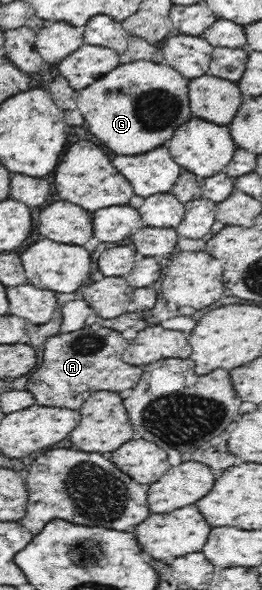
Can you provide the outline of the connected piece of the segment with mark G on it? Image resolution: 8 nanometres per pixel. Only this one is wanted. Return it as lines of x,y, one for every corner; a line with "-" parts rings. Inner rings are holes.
129,62
118,65
102,78
96,79
90,86
78,92
78,110
88,122
88,130
92,132
110,152
120,156
138,156
164,147
172,138
174,131
188,122
192,117
189,104
189,78
182,76
165,62

